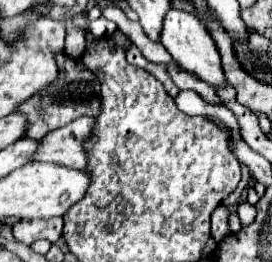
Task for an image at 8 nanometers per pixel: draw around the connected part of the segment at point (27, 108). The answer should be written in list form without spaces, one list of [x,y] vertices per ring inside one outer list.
[[[56,55],[60,77],[50,87],[42,89],[38,95],[28,99],[20,105],[20,113],[28,117],[28,137],[42,139],[48,131],[54,131],[56,127],[64,127],[64,123],[72,123],[72,119],[78,119],[82,115],[96,117],[100,113],[100,79],[94,71],[88,71],[80,59],[70,59],[68,55]]]

